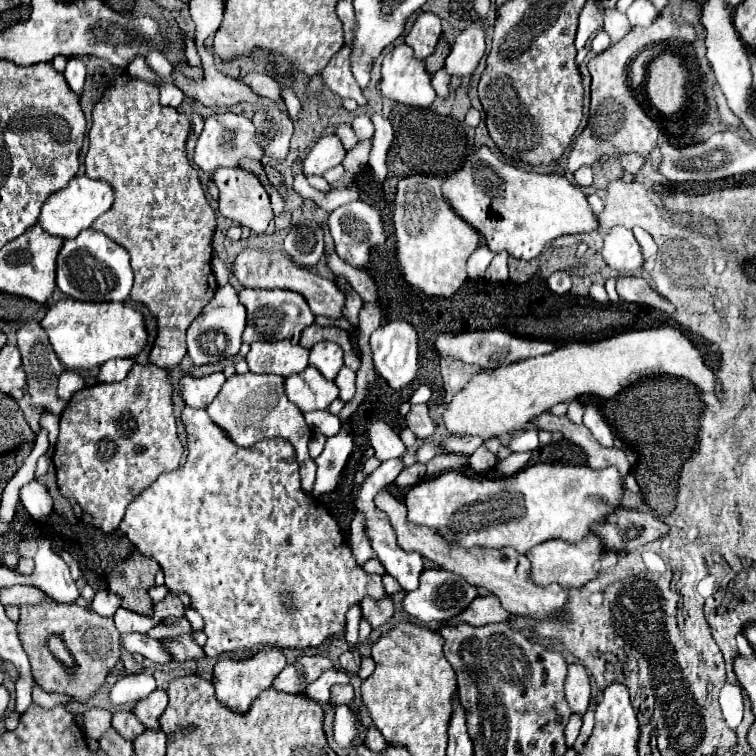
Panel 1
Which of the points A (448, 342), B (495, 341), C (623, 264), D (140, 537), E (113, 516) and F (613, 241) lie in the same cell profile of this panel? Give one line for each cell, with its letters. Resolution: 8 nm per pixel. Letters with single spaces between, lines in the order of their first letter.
A B
C F
D
E

